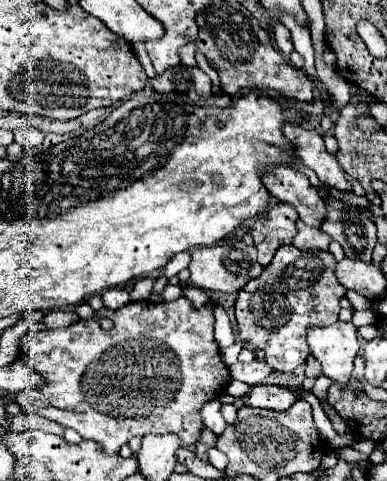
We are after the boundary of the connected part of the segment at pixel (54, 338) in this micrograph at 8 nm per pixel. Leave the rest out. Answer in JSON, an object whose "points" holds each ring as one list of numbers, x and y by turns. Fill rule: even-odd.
{"points":[[181,295,173,303,155,305,151,301,131,301,121,309,103,307,97,311,95,319,79,319,77,323,55,329,27,334,22,339,21,357,33,365,33,369,45,379,39,389,23,391,17,397,19,407,25,413,35,413,47,417,63,427,75,429,83,439,99,441,107,453,119,453,121,445,129,443,131,437,145,437,149,433,163,435,175,433,181,437,183,447,189,447,197,441,203,421,201,407,219,397,219,393,229,385,229,369,221,359,219,345,213,335,213,309,217,303,209,301,203,307,193,307,193,303],[101,317,111,319,113,327,103,329,97,323],[125,409,151,409,149,417,129,417,123,415]]}

